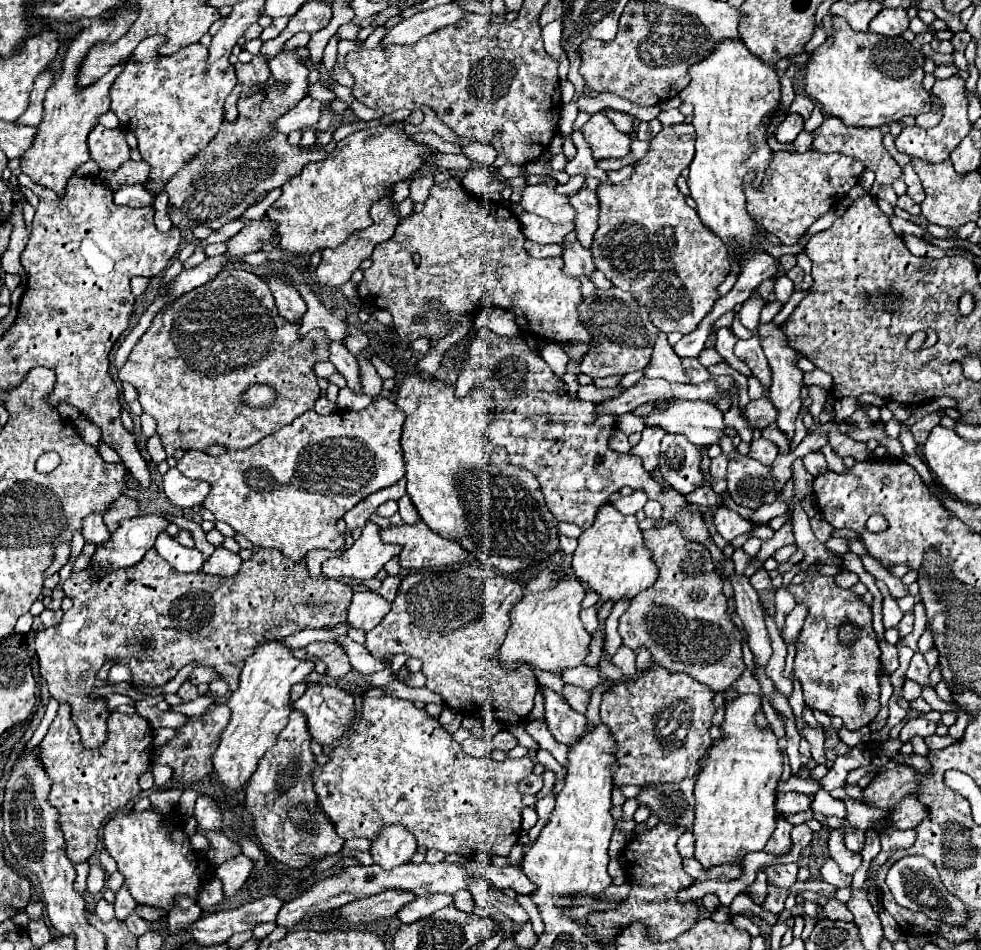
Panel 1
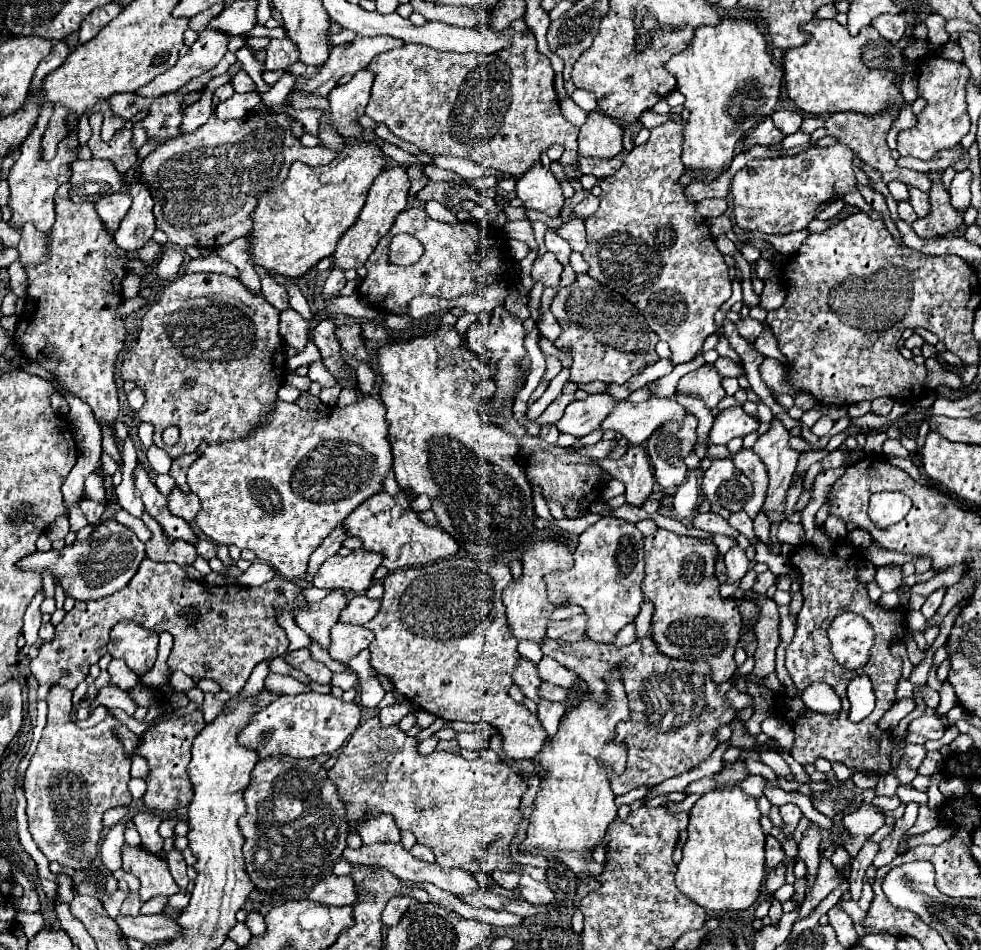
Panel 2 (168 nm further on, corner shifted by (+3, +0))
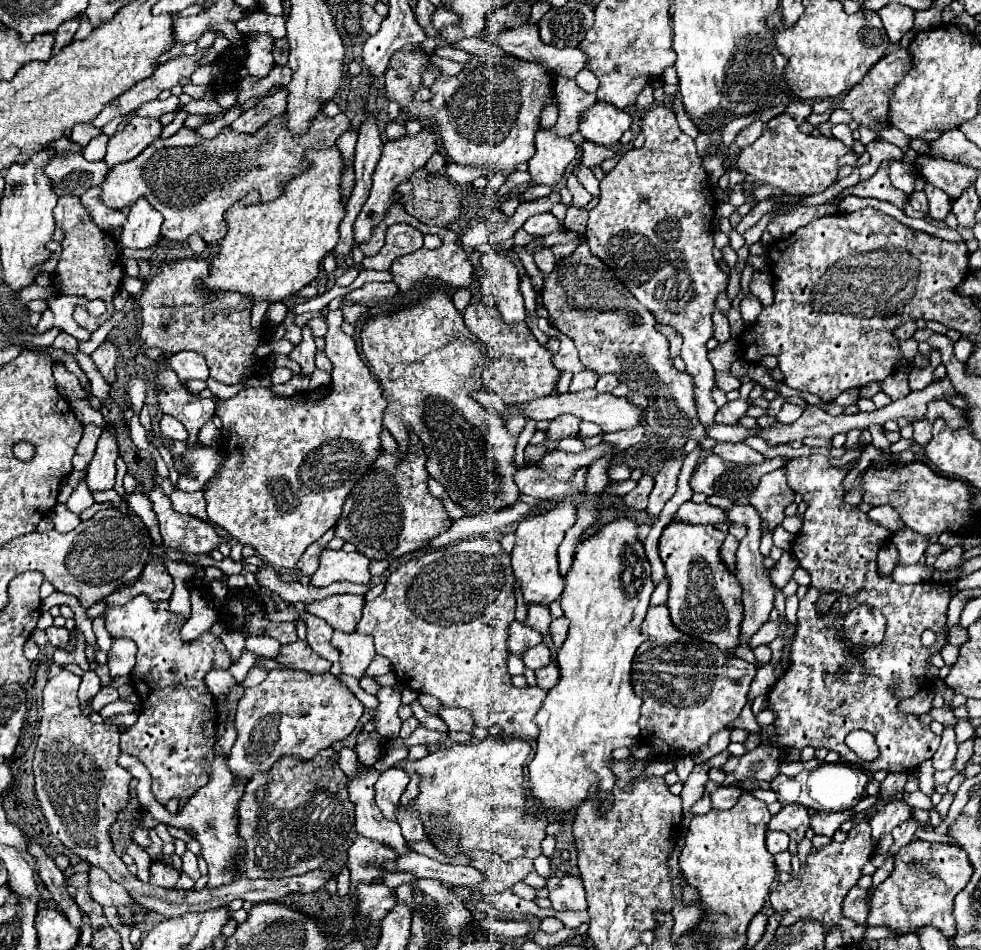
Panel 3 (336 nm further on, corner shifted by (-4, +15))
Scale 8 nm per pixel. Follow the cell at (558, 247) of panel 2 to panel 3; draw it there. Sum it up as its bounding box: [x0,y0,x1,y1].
[522,213,560,237]

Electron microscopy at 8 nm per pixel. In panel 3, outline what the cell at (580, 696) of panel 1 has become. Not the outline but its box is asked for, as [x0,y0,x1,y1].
[536,663,560,691]

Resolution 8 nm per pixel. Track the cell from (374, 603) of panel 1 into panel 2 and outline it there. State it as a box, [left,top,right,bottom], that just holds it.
[329,624,373,664]

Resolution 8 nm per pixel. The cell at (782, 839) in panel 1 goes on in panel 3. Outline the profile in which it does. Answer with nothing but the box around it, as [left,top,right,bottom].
[766,831,790,855]

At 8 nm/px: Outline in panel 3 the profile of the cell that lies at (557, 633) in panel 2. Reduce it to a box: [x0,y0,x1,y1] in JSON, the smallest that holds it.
[550,617,568,647]

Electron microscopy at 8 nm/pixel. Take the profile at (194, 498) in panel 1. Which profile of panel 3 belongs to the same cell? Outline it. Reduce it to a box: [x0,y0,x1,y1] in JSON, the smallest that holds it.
[170,489,208,521]

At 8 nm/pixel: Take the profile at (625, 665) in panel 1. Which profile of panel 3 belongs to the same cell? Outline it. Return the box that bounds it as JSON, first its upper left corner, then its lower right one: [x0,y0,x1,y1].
[652,579,668,605]

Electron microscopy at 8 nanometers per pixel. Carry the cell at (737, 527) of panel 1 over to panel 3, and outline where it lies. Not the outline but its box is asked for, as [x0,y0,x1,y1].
[674,501,726,525]

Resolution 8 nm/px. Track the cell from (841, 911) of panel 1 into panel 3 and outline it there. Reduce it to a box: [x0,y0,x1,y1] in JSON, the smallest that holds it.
[844,887,870,925]

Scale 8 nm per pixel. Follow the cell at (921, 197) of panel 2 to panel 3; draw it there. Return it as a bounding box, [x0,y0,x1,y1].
[924,185,952,221]

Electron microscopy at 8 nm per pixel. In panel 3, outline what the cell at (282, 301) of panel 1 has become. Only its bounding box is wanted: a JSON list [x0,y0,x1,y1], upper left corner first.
[288,325,316,375]

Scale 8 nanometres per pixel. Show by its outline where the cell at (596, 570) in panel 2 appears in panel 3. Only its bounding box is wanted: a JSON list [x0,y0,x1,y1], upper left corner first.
[530,519,654,811]

